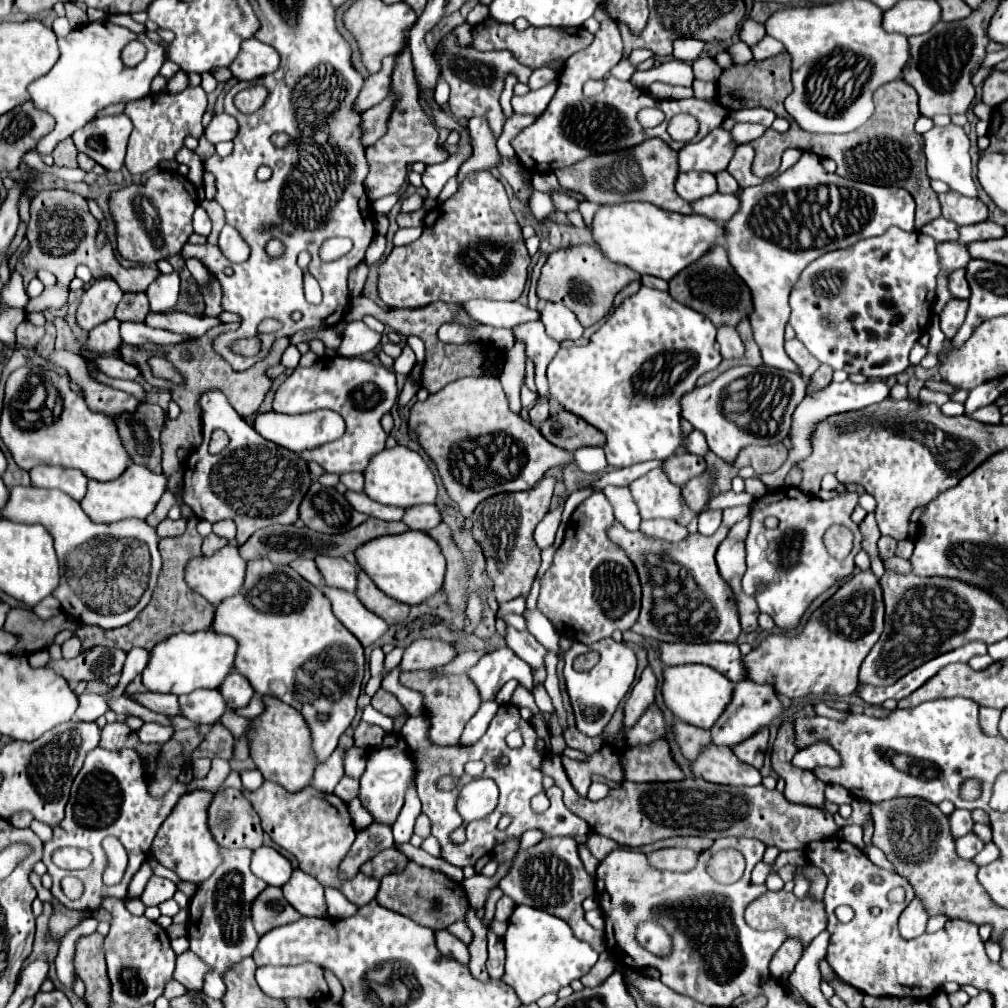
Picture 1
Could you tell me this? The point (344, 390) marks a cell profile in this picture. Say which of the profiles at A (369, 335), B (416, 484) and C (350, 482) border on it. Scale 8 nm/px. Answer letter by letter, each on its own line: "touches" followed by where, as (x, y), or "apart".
A: touches (351, 356)
B: touches (371, 457)
C: touches (350, 471)

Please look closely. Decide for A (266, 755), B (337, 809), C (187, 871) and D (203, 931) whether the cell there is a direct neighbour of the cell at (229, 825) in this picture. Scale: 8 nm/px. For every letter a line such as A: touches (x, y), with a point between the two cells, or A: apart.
A: apart
B: touches (255, 811)
C: touches (207, 824)
D: touches (237, 848)

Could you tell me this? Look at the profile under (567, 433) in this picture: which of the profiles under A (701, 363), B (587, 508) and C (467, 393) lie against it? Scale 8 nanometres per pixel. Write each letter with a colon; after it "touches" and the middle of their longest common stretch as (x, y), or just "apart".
A: touches (586, 422)
B: apart
C: touches (551, 442)

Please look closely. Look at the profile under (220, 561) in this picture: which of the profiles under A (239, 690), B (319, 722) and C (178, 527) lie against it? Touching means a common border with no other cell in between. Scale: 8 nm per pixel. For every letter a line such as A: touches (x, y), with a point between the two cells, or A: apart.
A: apart
B: touches (239, 590)
C: apart

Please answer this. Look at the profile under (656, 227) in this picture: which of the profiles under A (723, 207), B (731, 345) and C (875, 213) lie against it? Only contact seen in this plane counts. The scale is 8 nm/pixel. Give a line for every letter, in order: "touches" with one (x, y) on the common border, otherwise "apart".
A: touches (707, 217)
B: apart
C: touches (724, 233)

